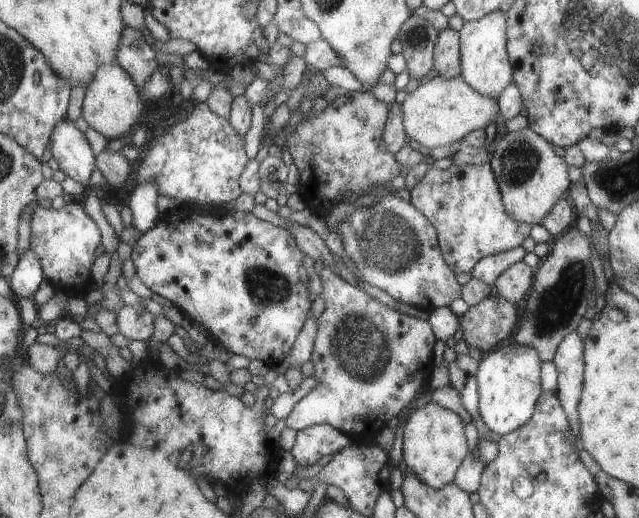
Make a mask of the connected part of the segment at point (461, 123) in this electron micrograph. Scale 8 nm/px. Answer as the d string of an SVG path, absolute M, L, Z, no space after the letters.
M437 75L431 80L421 82L413 92L404 96L403 102L397 105L396 109L402 116L402 125L408 141L415 140L428 149L459 142L468 132L485 129L491 120L499 120L498 101L471 88L460 76L444 79Z

